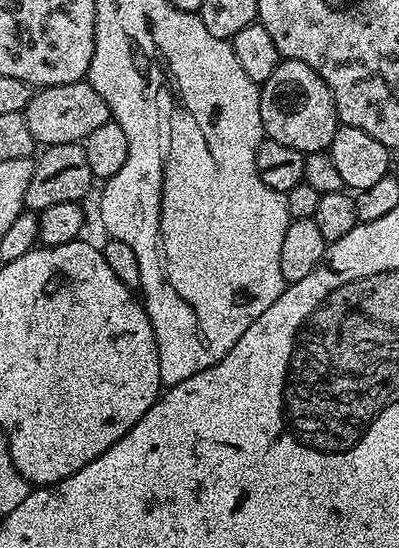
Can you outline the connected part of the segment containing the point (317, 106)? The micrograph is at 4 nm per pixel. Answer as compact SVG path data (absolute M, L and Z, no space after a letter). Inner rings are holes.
M280 60L273 75L269 75L269 79L262 81L259 86L259 110L261 111L263 132L270 140L285 143L285 147L293 147L305 155L330 150L337 128L335 104L331 98L329 87L305 63Z

